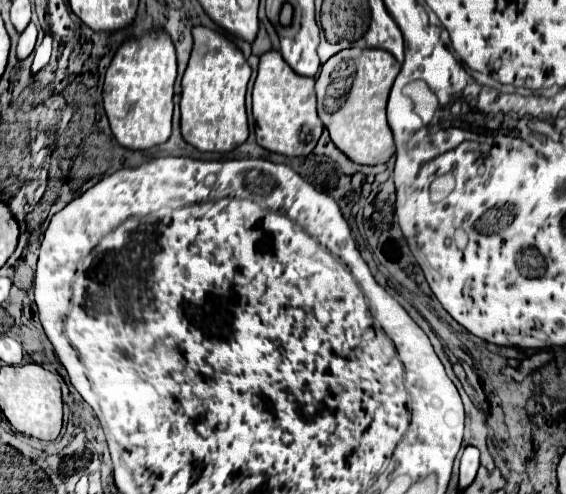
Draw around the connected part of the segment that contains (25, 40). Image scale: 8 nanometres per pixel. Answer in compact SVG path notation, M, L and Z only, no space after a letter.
M30 22L28 28L20 34L20 42L18 42L18 48L16 48L18 60L24 60L24 58L28 58L32 54L34 44L36 44L36 34L38 34L36 32L36 26Z

